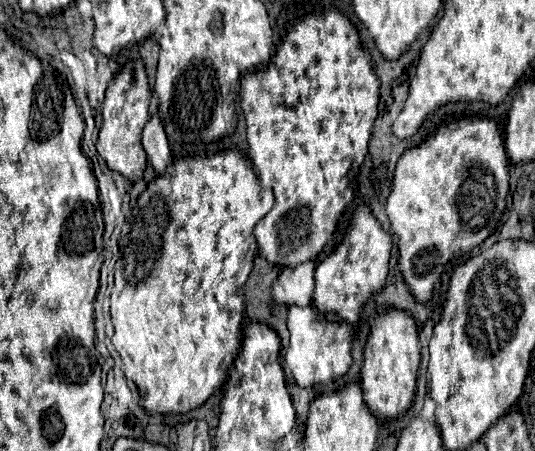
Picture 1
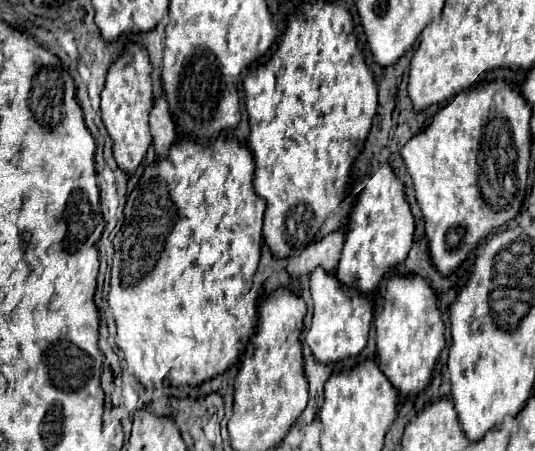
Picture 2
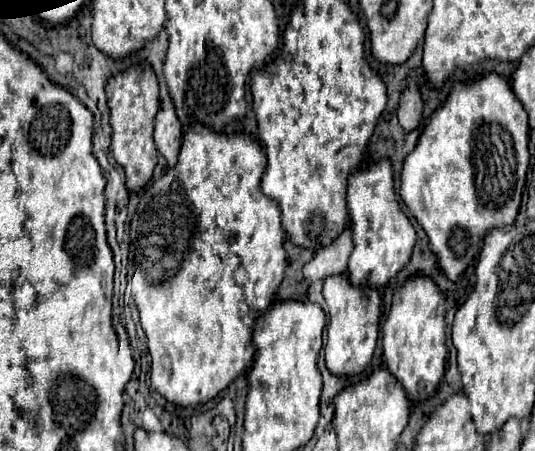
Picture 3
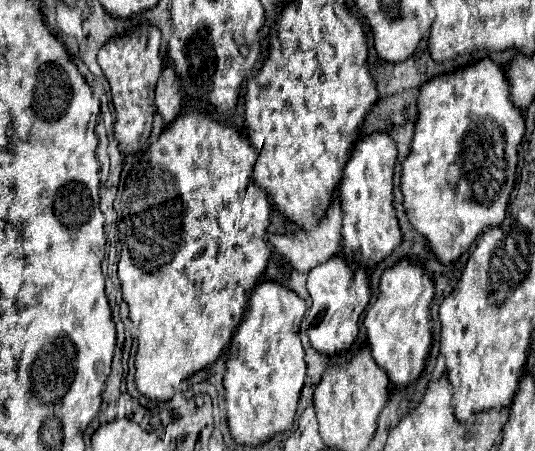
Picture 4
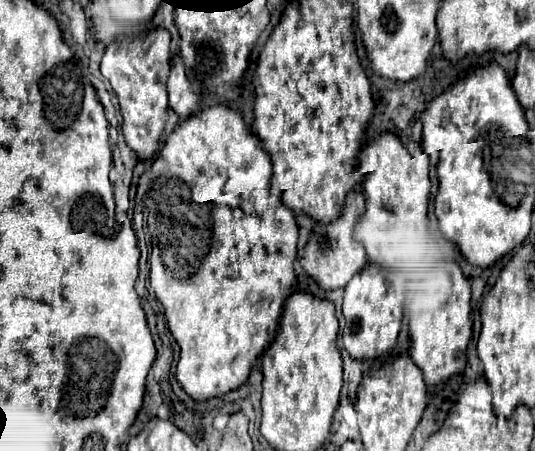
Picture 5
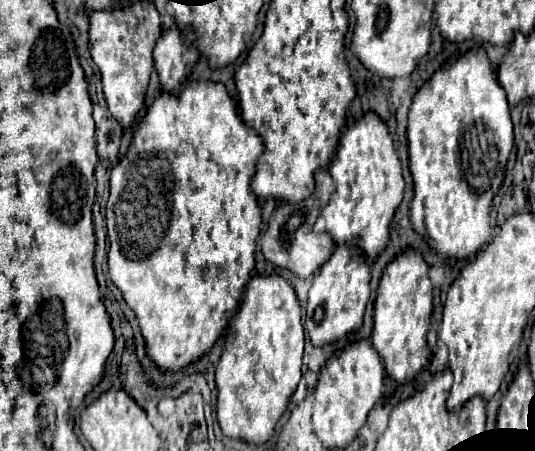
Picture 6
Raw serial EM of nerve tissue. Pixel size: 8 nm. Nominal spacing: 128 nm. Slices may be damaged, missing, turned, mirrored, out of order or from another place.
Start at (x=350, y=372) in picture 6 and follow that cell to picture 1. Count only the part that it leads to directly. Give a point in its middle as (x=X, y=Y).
(x=340, y=437)

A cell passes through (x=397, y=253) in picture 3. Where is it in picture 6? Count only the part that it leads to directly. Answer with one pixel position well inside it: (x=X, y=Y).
(x=369, y=183)

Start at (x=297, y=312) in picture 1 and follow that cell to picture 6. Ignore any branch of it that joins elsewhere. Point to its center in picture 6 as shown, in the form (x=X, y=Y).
(x=336, y=305)

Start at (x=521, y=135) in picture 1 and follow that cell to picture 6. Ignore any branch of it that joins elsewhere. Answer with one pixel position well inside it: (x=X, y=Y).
(x=528, y=70)

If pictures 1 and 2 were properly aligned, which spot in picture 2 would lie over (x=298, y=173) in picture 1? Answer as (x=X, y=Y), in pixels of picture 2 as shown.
(x=300, y=173)

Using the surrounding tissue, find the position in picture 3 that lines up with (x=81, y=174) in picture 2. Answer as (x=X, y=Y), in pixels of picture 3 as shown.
(x=91, y=205)

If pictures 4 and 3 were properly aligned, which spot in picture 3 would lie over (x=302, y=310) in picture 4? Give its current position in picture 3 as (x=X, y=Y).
(x=315, y=324)

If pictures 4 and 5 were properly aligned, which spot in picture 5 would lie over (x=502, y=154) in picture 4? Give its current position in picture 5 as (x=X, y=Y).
(x=530, y=161)

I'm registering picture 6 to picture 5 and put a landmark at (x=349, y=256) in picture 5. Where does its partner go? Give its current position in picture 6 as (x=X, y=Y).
(x=315, y=248)

